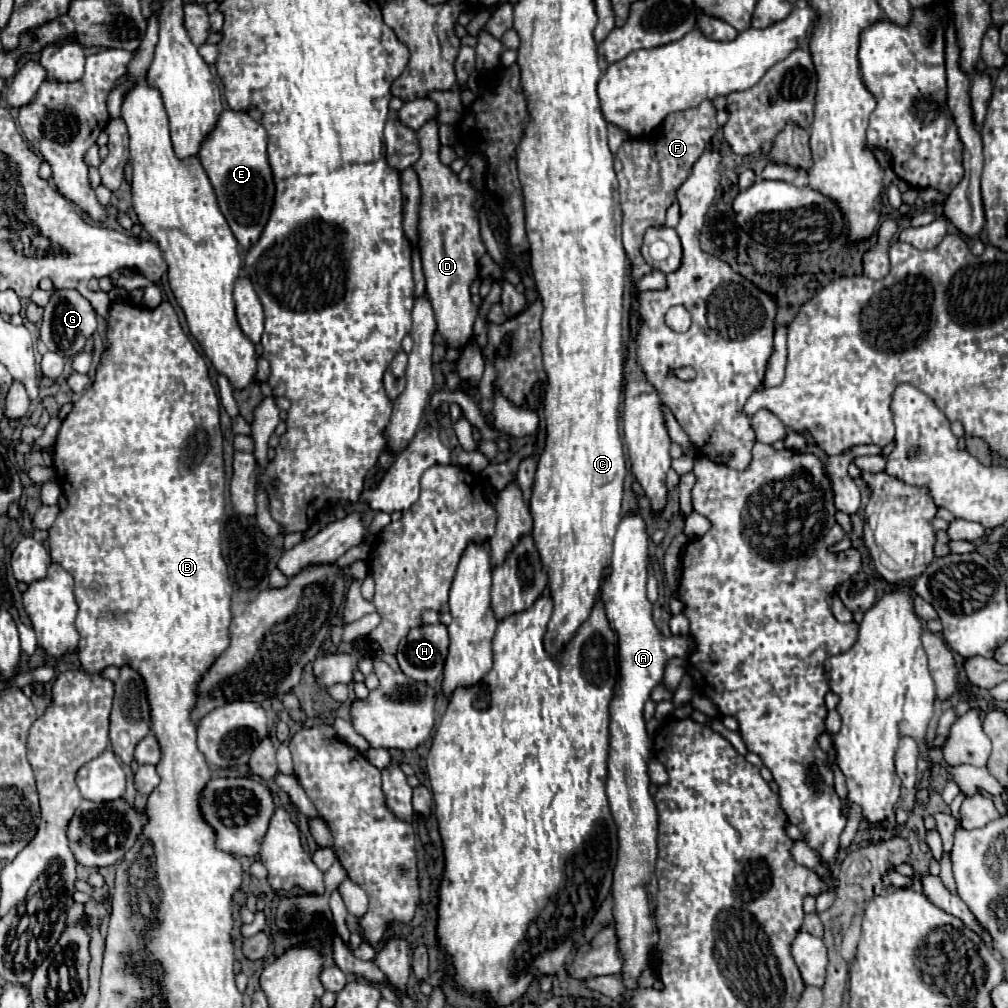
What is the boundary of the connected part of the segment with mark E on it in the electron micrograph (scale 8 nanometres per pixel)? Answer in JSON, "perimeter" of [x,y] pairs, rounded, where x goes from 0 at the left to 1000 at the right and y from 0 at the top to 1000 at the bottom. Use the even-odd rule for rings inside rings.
{"perimeter":[[[222,109],[212,131],[200,143],[198,161],[212,185],[216,204],[242,248],[248,248],[260,234],[272,202],[272,179],[266,163],[266,131],[244,111]]]}

